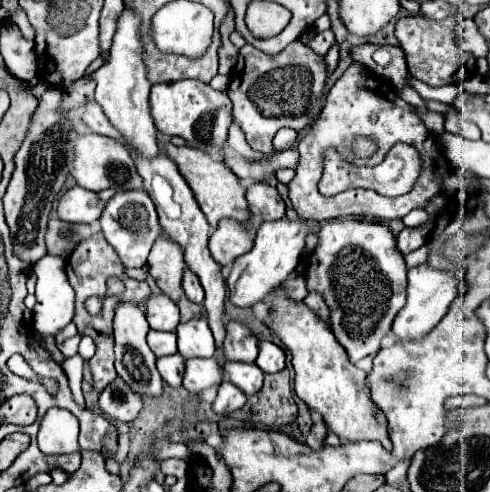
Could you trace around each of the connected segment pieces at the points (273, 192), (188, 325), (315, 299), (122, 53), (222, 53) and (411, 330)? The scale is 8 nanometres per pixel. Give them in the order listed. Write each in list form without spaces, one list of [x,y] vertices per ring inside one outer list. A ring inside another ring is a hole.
[[[263,181],[253,183],[247,189],[247,201],[253,217],[261,221],[275,221],[285,215],[285,201],[281,199],[279,191]]]
[[[195,317],[185,323],[179,323],[175,333],[179,339],[179,353],[185,359],[215,355],[213,335],[211,335],[211,329],[209,329],[205,317]]]
[[[309,293],[309,295],[303,299],[303,303],[305,303],[307,307],[311,307],[323,321],[327,321],[329,309],[327,309],[327,305],[325,305],[325,301],[323,301],[323,297],[321,297],[319,293]]]
[[[125,7],[119,21],[117,33],[113,37],[111,55],[103,67],[93,73],[97,81],[95,101],[103,107],[109,121],[123,133],[123,137],[137,149],[141,155],[157,155],[157,127],[153,127],[153,119],[149,115],[149,89],[151,81],[147,77],[145,65],[145,47],[141,41],[141,17],[131,9]]]
[[[223,37],[223,43],[221,43],[221,49],[219,49],[218,54],[218,73],[221,75],[229,75],[237,63],[239,49],[229,41],[229,37]]]
[[[423,263],[409,269],[409,285],[407,285],[407,305],[399,311],[397,319],[393,321],[393,333],[401,339],[421,339],[425,337],[449,311],[449,305],[459,295],[461,279],[453,271],[431,269],[431,265]]]

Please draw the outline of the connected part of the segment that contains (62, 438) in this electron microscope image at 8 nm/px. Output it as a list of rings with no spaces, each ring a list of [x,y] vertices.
[[[53,407],[45,413],[45,417],[41,421],[39,435],[37,435],[39,449],[43,447],[43,451],[47,455],[81,451],[79,443],[77,443],[77,435],[79,435],[77,417],[65,409]]]

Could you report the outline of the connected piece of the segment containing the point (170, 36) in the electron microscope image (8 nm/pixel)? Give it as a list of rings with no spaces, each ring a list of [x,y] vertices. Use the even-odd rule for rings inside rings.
[[[171,1],[153,15],[153,41],[165,53],[199,57],[211,44],[214,32],[213,19],[213,13],[204,5],[193,1]]]

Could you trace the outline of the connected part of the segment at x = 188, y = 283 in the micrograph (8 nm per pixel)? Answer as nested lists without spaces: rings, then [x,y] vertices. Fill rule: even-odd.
[[[185,269],[185,273],[183,273],[183,291],[189,301],[199,303],[199,305],[203,303],[203,287],[201,287],[197,275],[189,269]]]

